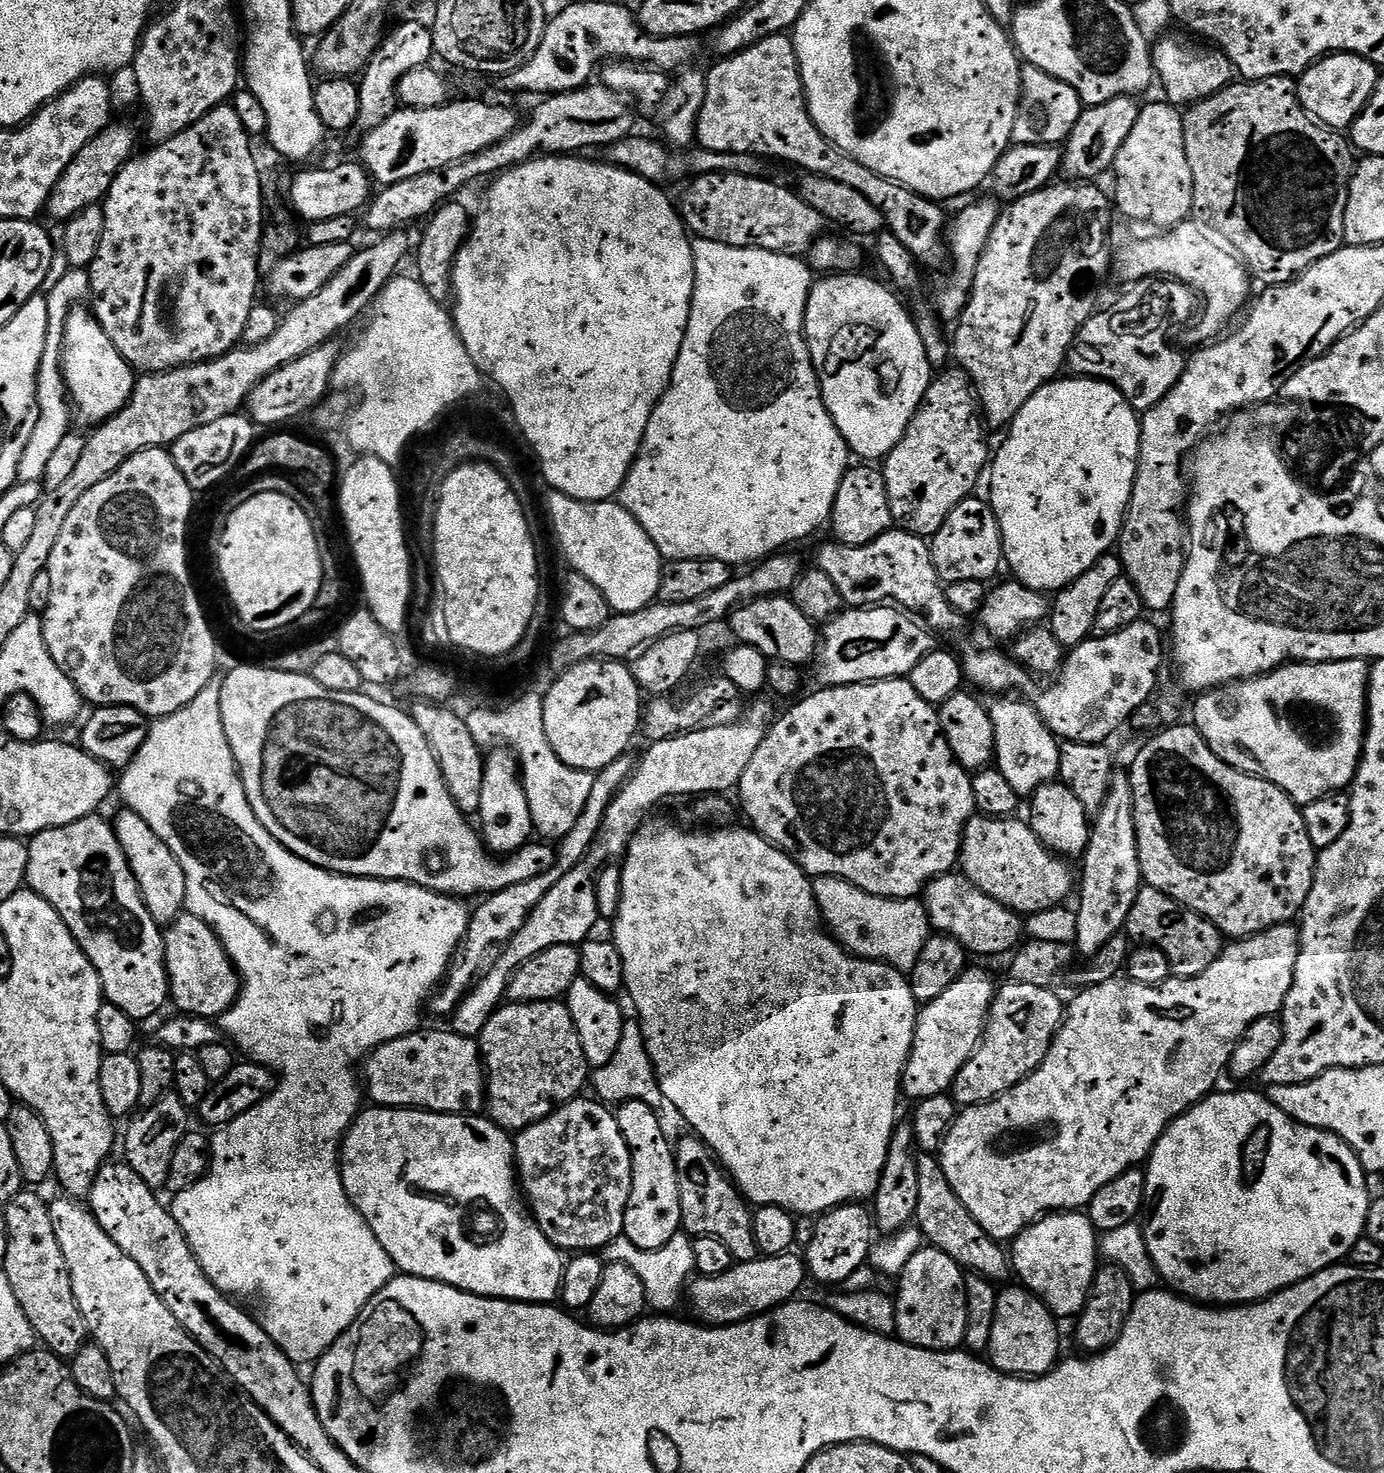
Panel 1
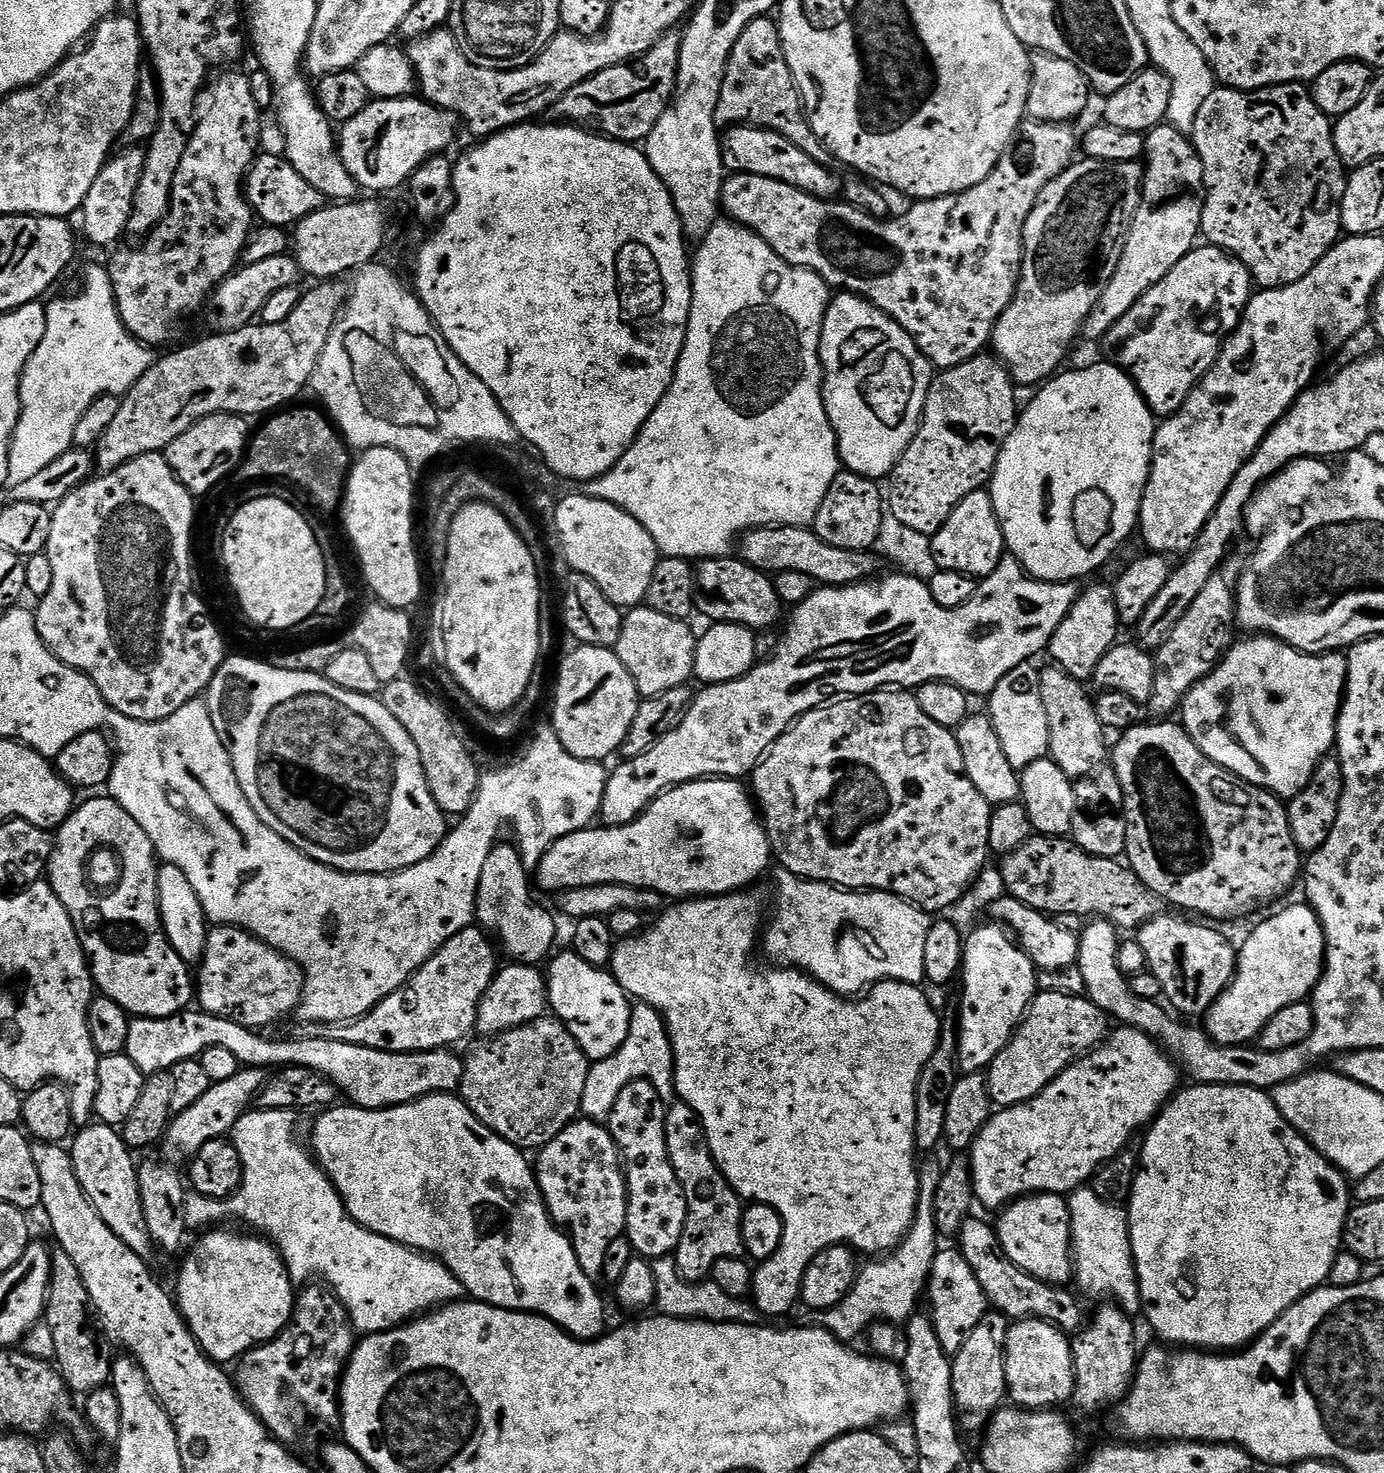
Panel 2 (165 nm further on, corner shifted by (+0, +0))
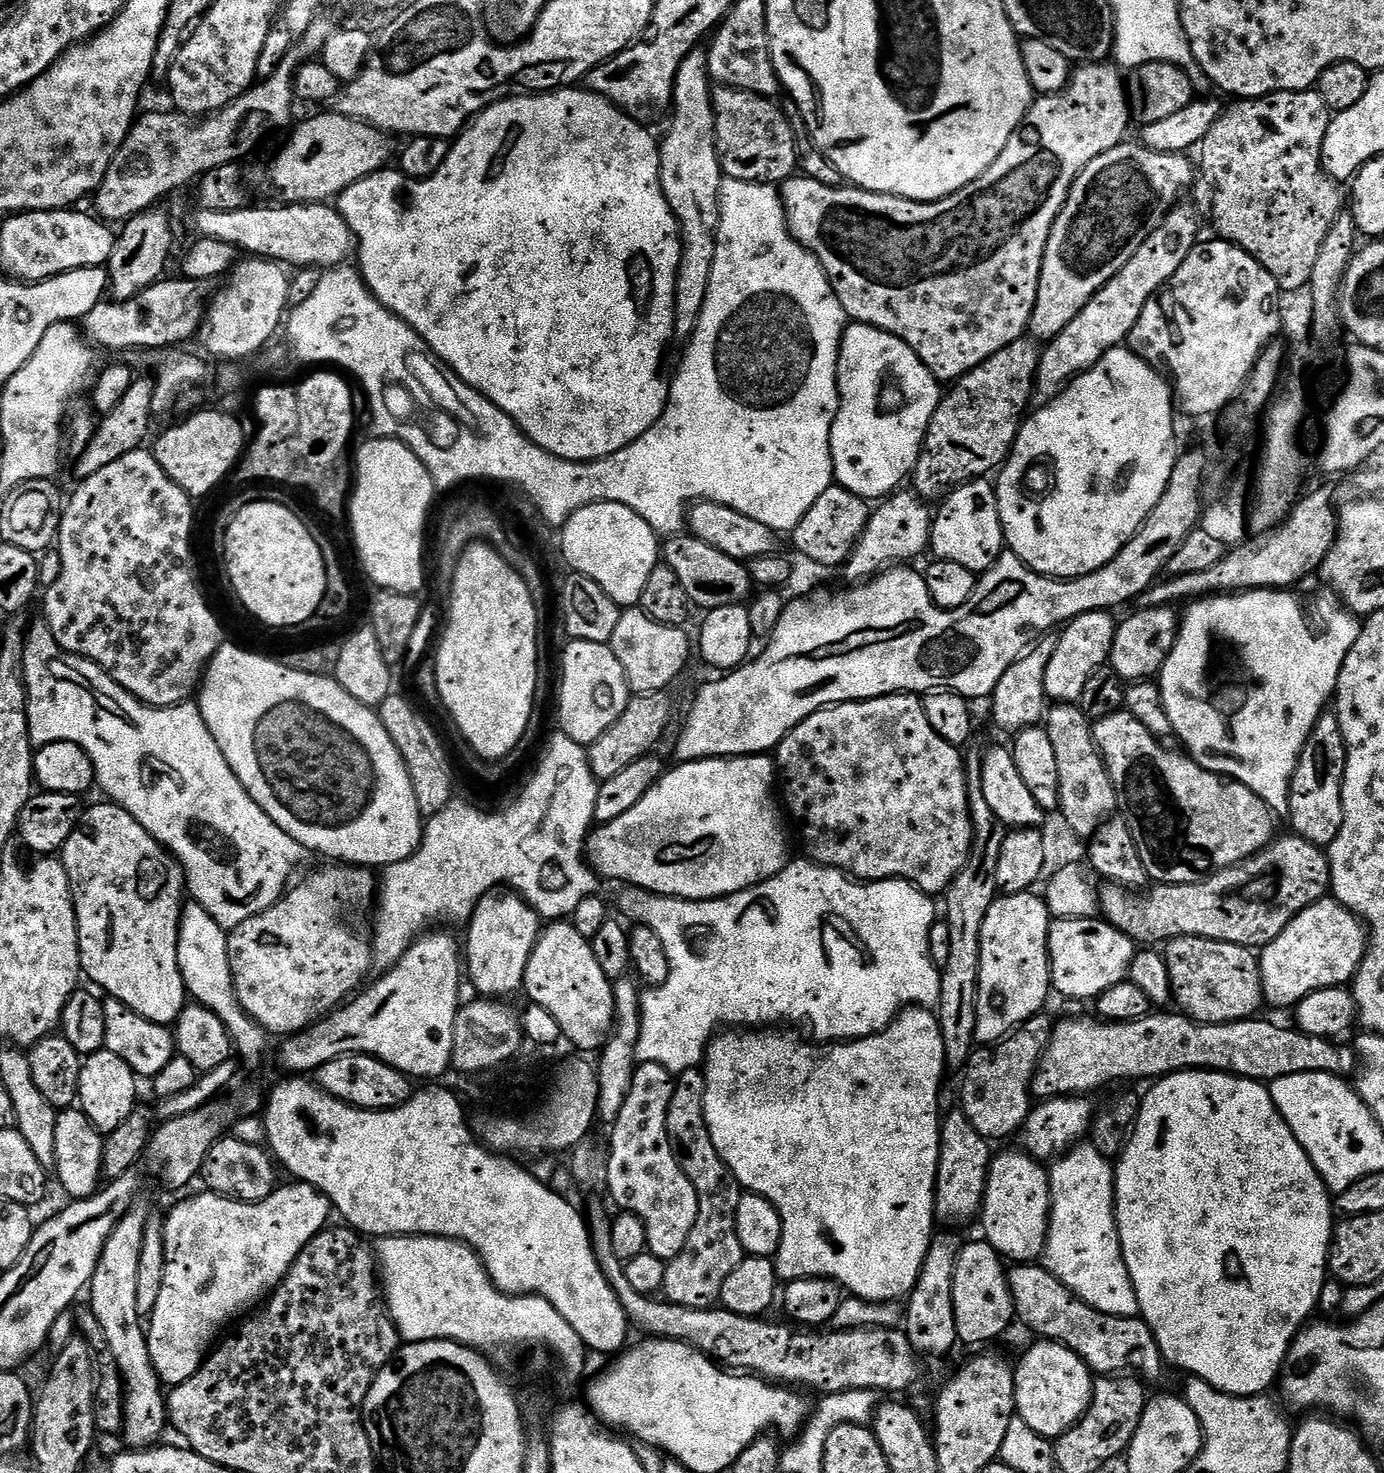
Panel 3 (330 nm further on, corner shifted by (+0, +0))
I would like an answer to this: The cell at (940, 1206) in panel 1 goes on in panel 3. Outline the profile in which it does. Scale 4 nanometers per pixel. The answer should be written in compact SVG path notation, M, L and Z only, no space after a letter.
M1020 1262L1009 1267L1008 1281L1016 1307L1015 1319L1019 1323L1021 1320L1030 1331L1037 1332L1037 1337L1053 1340L1078 1354L1093 1373L1129 1372L1144 1382L1163 1378L1166 1361L1143 1318L1111 1316L1094 1310L1036 1262Z

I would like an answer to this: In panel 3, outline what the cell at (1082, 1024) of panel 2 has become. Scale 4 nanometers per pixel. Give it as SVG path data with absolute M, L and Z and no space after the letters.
M1160 1010L1134 1022L1102 1020L1088 1016L1076 1016L1073 1020L1055 1021L1048 1049L1032 1075L1032 1095L1041 1101L1057 1096L1084 1096L1095 1088L1104 1088L1115 1080L1148 1080L1171 1076L1174 1072L1211 1070L1244 1076L1247 1080L1271 1082L1286 1074L1314 1074L1331 1072L1344 1074L1348 1068L1348 1056L1340 1052L1339 1043L1323 1036L1311 1036L1295 1027L1283 1028L1261 1018L1236 1020L1233 1024L1199 1024L1197 1020L1177 1014L1172 1010Z

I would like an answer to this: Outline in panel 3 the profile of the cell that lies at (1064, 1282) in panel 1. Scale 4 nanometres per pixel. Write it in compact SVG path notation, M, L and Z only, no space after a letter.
M1023 1150L997 1151L992 1157L992 1165L988 1167L988 1181L984 1191L983 1239L1009 1261L1039 1261L1044 1255L1051 1209L1048 1168L1035 1156L1030 1156Z

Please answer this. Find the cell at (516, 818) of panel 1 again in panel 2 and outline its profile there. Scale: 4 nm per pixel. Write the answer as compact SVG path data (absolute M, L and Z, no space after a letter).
M497 843L490 850L482 866L482 878L476 891L474 920L489 937L495 938L502 948L504 946L513 961L536 966L541 963L539 960L547 961L553 951L551 948L556 940L556 920L532 897L530 869L520 857L519 848L515 843L504 843Z

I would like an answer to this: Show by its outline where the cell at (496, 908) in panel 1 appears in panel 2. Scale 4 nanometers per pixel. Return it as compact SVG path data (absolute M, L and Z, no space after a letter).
M469 926L463 928L458 934L454 934L454 938L450 938L421 966L414 975L412 975L402 987L394 990L394 994L390 994L386 998L382 998L382 1002L378 1002L378 1006L374 1006L374 1010L370 1010L364 1016L359 1016L356 1020L349 1020L346 1024L319 1024L318 1022L310 1022L309 1024L301 1023L300 1029L294 1032L295 1039L305 1040L306 1038L326 1038L327 1040L341 1040L342 1042L350 1042L354 1046L362 1046L370 1050L386 1050L387 1052L429 1052L435 1048L451 1049L452 1044L456 1044L459 1040L464 1040L468 1035L476 1032L476 1019L478 1018L478 1006L482 1002L482 998L486 994L486 990L490 986L490 982L496 977L498 971L498 963L496 964L497 945L493 943L487 932L479 926Z

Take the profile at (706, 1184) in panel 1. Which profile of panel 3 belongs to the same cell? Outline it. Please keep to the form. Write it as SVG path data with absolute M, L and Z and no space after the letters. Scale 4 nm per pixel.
M700 1068L686 1070L675 1077L674 1094L666 1114L670 1146L678 1158L682 1174L690 1178L690 1186L694 1186L694 1194L698 1194L698 1218L694 1222L694 1230L690 1230L690 1238L686 1238L686 1246L682 1246L682 1254L666 1263L662 1296L669 1304L687 1308L717 1307L726 1278L730 1278L734 1266L741 1264L746 1255L742 1242L738 1242L738 1202L742 1189L736 1175L728 1169L726 1162L722 1162L718 1150L714 1150L714 1142L706 1126L705 1098L703 1071Z

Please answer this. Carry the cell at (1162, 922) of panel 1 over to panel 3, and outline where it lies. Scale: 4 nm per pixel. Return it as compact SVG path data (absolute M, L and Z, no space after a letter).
M1179 936L1163 945L1162 955L1170 970L1174 1004L1183 1015L1197 1020L1199 1024L1233 1024L1236 1020L1255 1017L1260 1007L1265 1007L1264 987L1260 977L1257 953L1240 944L1207 940L1197 936Z

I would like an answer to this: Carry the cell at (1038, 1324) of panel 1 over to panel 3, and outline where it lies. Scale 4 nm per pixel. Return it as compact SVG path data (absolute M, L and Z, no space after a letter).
M1041 1339L1036 1343L1040 1344L1026 1349L1020 1365L1017 1363L1014 1368L1016 1373L1016 1415L1026 1422L1026 1426L1030 1426L1030 1430L1049 1438L1055 1438L1063 1432L1070 1431L1086 1414L1092 1401L1094 1376L1084 1360L1078 1358L1078 1354L1071 1352L1066 1346L1046 1339Z

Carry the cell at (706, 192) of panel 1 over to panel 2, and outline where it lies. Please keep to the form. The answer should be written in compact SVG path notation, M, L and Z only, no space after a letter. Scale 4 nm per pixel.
M1025 119L1000 156L996 169L978 186L936 200L917 200L909 212L886 220L875 220L847 202L820 200L786 182L741 172L725 179L720 207L727 219L761 236L788 264L809 268L828 283L829 289L863 296L885 312L912 336L933 369L953 368L989 347L998 318L1010 306L1024 261L1026 218L1048 183L1071 168L1077 159L1078 132L1076 136L1072 127L1071 123L1047 124Z

